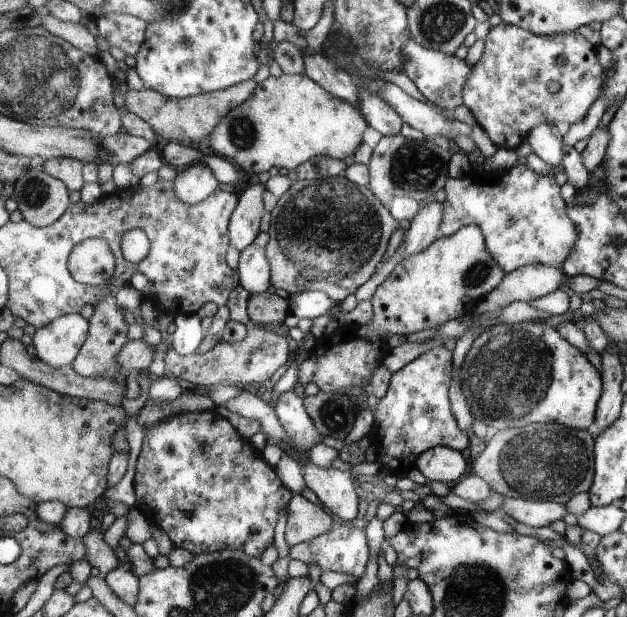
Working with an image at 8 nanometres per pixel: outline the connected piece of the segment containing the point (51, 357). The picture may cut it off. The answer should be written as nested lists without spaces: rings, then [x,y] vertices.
[[[65,314],[36,329],[32,341],[36,357],[54,368],[70,364],[88,339],[88,327],[81,314]]]

